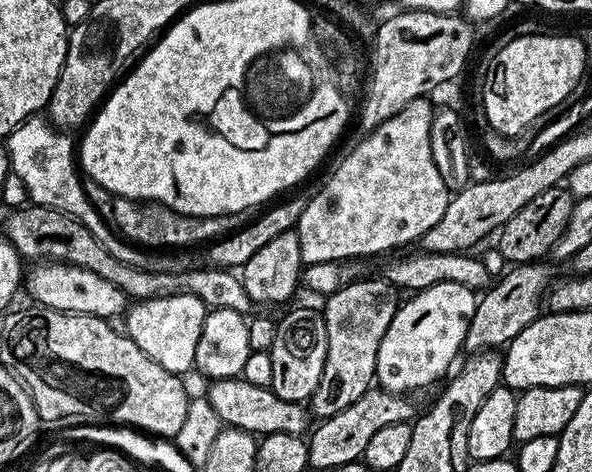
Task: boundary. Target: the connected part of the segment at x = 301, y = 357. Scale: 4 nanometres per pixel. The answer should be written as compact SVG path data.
M294 308L278 320L276 342L270 347L272 358L272 382L270 389L288 402L302 404L320 386L320 374L324 374L324 362L328 354L326 317L314 308Z

